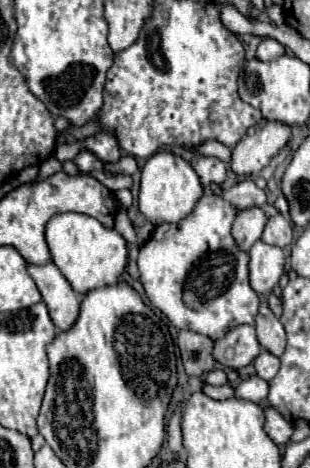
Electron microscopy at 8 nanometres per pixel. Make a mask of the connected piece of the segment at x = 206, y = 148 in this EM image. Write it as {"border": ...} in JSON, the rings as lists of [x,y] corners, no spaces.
{"border":[[[205,142],[205,144],[197,150],[197,154],[215,156],[215,158],[219,158],[219,160],[225,162],[225,164],[231,162],[231,150],[229,150],[227,146],[223,146],[221,142]]]}

